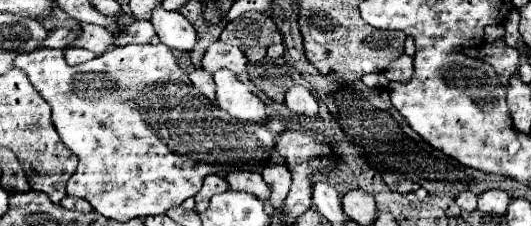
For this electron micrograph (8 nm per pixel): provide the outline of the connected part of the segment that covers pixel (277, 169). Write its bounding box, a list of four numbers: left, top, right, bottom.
[262,163,292,209]

